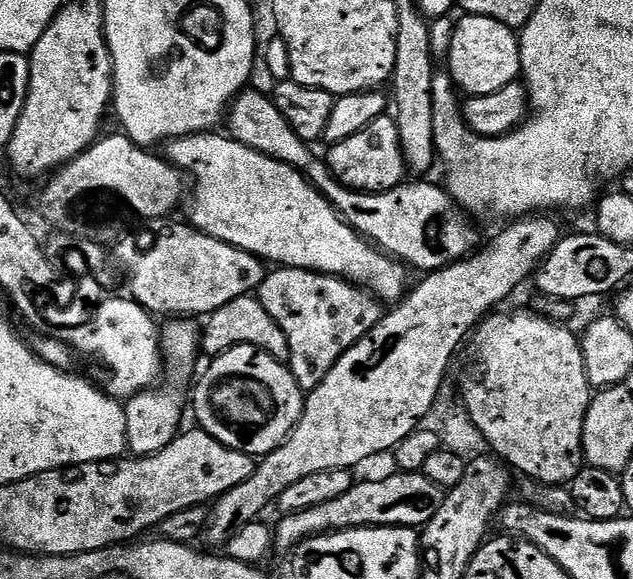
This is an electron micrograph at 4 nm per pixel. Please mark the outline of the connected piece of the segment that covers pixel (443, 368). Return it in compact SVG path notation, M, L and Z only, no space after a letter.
M532 213L526 217L516 218L487 248L476 250L474 253L467 256L465 259L459 259L455 263L443 267L440 271L433 271L422 276L423 279L419 284L412 286L410 290L404 294L403 298L398 303L394 304L380 319L379 324L367 334L361 341L357 341L357 345L353 345L346 353L337 361L337 365L333 365L333 369L329 369L329 373L325 373L325 381L321 381L321 385L317 385L317 389L306 392L305 402L303 404L303 412L297 421L297 425L293 429L291 437L277 448L273 453L262 456L261 462L256 466L255 472L249 477L249 481L245 481L241 485L237 485L233 489L229 489L218 499L214 500L213 506L209 511L209 522L205 528L205 539L211 543L219 543L225 545L233 537L233 533L240 531L245 525L256 522L260 518L259 515L267 506L272 506L273 501L278 500L281 493L285 493L285 489L289 489L289 485L301 481L301 477L309 477L309 473L321 473L325 469L355 469L358 463L363 463L366 459L371 459L374 455L379 455L382 451L387 453L394 452L399 443L405 441L407 437L419 430L423 422L422 419L430 413L435 407L435 402L439 399L439 390L443 387L443 378L447 375L447 370L451 367L451 358L455 355L455 350L463 343L463 338L470 336L472 332L478 328L479 324L492 314L523 282L530 280L538 271L540 263L546 259L547 255L558 245L561 232L559 232L559 223L547 213Z

